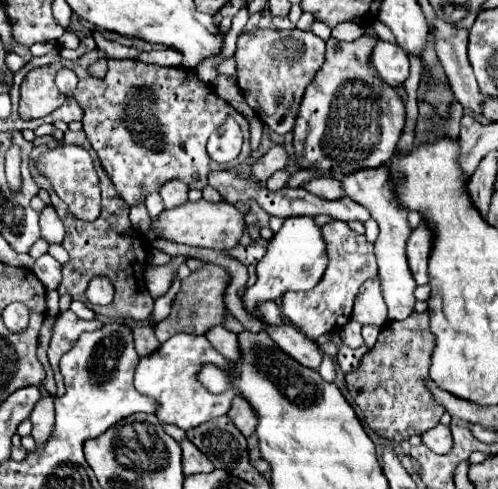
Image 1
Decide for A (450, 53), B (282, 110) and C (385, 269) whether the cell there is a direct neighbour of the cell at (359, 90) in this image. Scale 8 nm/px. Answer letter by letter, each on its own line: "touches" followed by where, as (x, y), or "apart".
A: apart
B: touches (308, 85)
C: touches (363, 168)

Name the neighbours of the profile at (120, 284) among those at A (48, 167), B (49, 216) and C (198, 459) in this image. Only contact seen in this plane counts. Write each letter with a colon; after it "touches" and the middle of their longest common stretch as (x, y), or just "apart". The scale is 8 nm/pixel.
A: touches (99, 185)
B: touches (61, 221)
C: apart

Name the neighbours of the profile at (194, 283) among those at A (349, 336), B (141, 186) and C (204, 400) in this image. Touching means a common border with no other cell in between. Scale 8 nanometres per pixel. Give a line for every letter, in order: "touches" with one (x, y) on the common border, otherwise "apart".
A: apart
B: apart
C: touches (183, 332)

